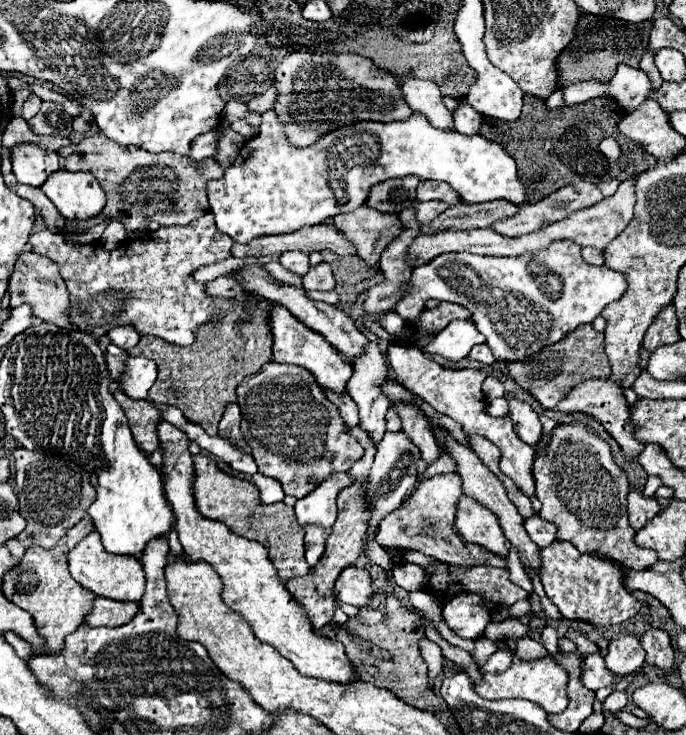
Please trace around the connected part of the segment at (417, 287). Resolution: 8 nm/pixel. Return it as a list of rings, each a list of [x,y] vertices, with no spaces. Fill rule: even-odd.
[[[557,240],[547,250],[539,254],[525,254],[517,258],[495,258],[495,256],[475,256],[468,252],[447,252],[445,256],[437,256],[437,260],[431,260],[429,264],[423,264],[421,268],[413,268],[409,282],[401,286],[401,298],[395,304],[395,312],[405,320],[415,324],[425,310],[427,300],[451,300],[461,306],[467,306],[473,312],[473,320],[453,320],[447,324],[441,332],[431,334],[425,330],[417,332],[417,346],[425,346],[425,352],[439,354],[447,360],[461,360],[469,354],[469,350],[475,344],[485,342],[491,346],[495,358],[499,362],[517,362],[527,360],[531,354],[537,354],[539,350],[563,340],[567,334],[571,334],[577,326],[593,322],[601,310],[611,302],[621,298],[621,294],[627,290],[627,280],[623,272],[609,270],[609,266],[591,266],[581,258],[581,246],[571,240]]]

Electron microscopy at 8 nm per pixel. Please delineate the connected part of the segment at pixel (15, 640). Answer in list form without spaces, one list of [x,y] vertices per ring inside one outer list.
[[[5,632],[3,634],[3,638],[15,648],[15,652],[23,658],[23,660],[29,660],[31,658],[31,646],[25,642],[25,640],[21,640],[17,634],[11,634],[11,632]]]

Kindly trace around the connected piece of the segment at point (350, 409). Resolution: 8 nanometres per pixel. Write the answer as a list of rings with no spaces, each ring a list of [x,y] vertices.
[[[325,392],[325,396],[339,408],[341,412],[341,418],[345,420],[345,424],[349,426],[355,426],[359,424],[359,414],[357,414],[357,404],[355,400],[347,394],[347,392]]]

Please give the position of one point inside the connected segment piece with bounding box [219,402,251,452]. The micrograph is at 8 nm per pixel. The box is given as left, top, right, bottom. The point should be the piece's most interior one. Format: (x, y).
(229, 426)

